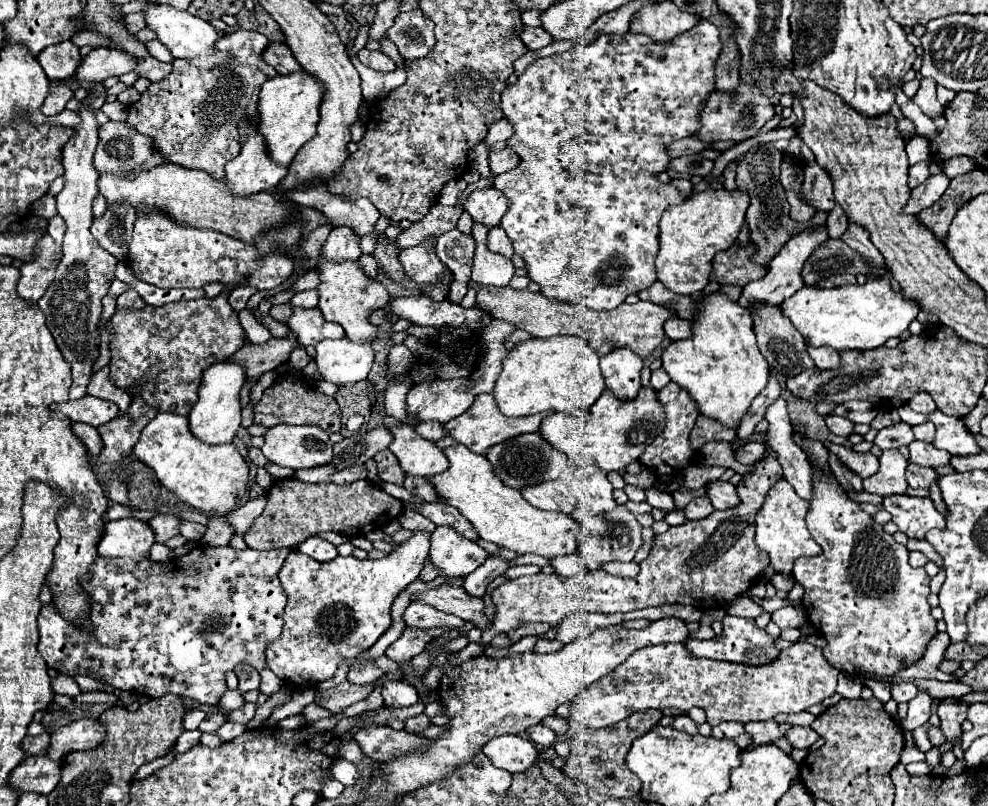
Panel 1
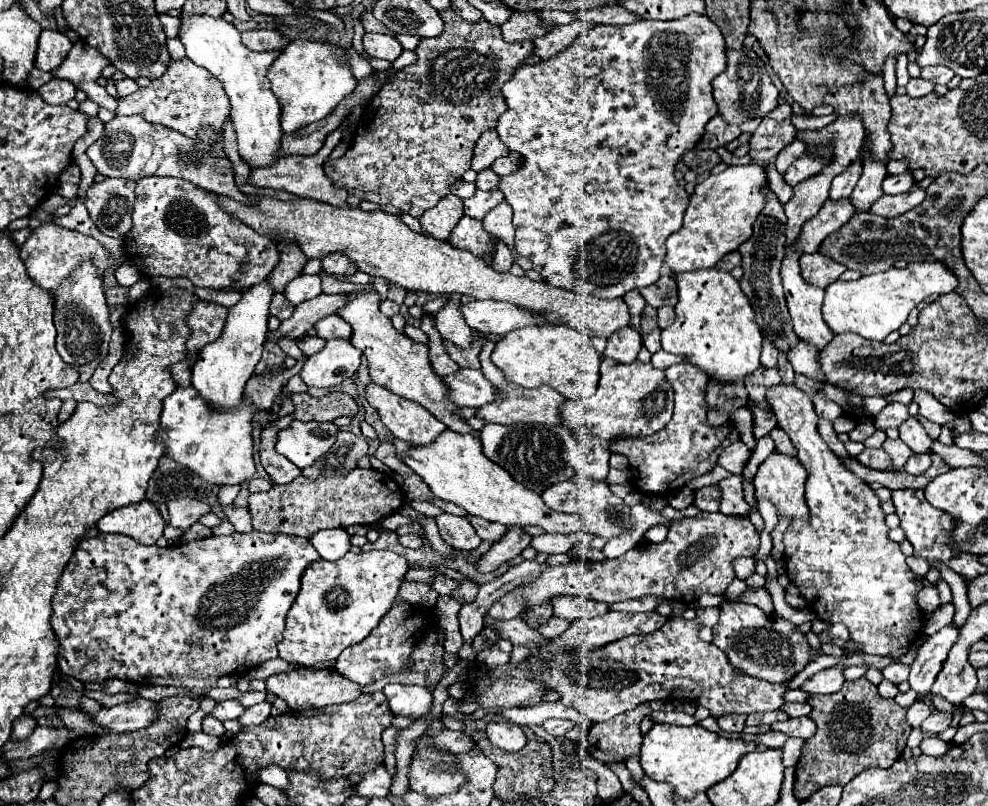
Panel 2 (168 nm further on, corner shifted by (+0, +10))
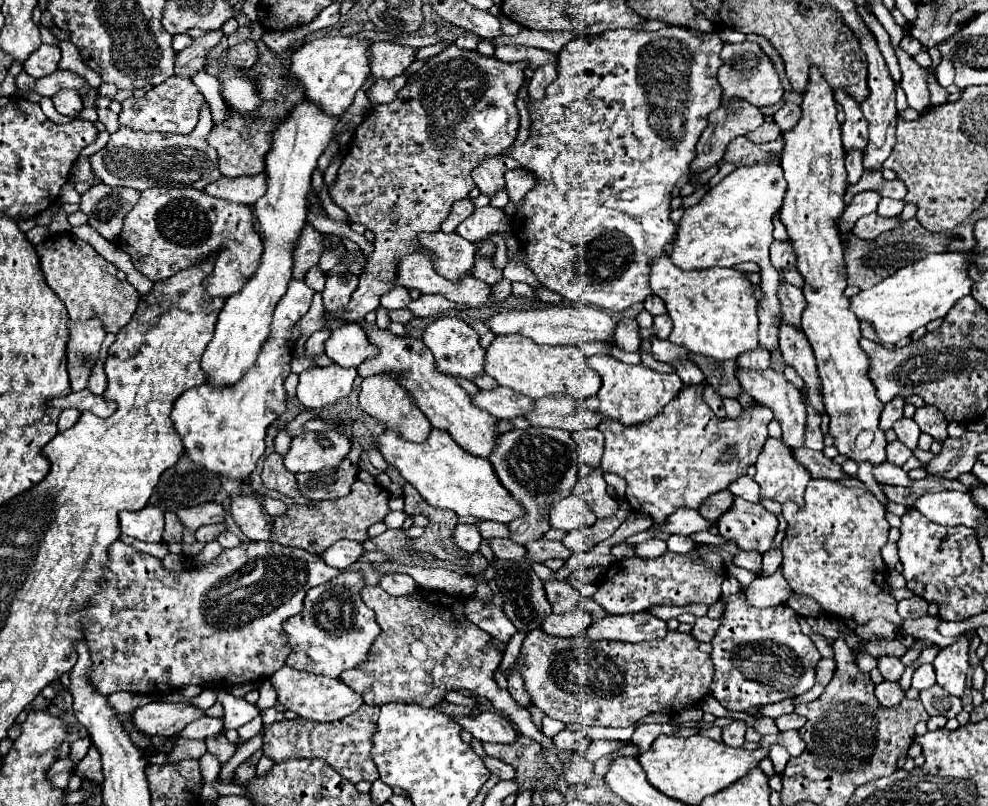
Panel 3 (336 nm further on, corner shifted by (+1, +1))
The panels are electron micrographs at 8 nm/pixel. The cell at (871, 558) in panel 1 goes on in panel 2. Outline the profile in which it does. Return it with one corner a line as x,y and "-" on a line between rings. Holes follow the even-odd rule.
786,384
774,386
768,392
768,402
778,418
778,426
790,436
798,450
796,458
808,472
806,504
810,508
810,518
808,522
790,522
788,530
784,532
784,562
790,582
798,586
806,598
806,606
816,614
818,620
830,624
842,622
850,630
850,640
856,642
866,654
890,656
894,650
908,648
924,624
916,600
916,594
924,588
924,578
908,568
900,544
888,538
888,526
882,520
886,514
880,508
880,500
876,498
874,490
864,480
854,476
822,440
818,434
818,416
814,414
812,400
802,390

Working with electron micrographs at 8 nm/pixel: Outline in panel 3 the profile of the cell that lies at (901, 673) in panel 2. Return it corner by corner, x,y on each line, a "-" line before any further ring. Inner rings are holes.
883,655
883,657
879,657
877,659
877,667
879,667
879,671
883,673
883,677
887,681
899,681
899,677
905,671
905,665
895,655

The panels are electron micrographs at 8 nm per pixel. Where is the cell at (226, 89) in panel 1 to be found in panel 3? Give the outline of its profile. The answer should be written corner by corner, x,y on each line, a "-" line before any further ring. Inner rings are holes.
171,77
169,81
149,89
145,97
129,97
123,101
123,111
119,115
119,123
125,127
131,127
133,131
143,131
143,133
191,133
193,127
197,125
199,117
199,107
205,103
205,97
199,93
195,83
191,79
177,79

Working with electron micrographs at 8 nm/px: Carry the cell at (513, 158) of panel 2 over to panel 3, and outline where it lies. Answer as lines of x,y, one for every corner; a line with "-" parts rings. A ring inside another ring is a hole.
513,169
513,171
507,171
507,173
505,173
505,191
507,191
511,203
507,203
503,211
505,211
509,217
513,217
513,213
517,211
519,203
521,203
523,197
525,197
525,193
531,191
531,189
535,187
535,183
537,183
537,179
535,179
535,175
533,175
531,171

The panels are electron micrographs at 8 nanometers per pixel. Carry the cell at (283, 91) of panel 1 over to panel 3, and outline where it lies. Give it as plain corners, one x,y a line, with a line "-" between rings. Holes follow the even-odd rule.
321,37
305,43
291,57
291,71
287,83
299,83
305,87
305,97
317,103
325,113
339,117
351,103
355,93
363,87
371,75
369,53
371,43
359,37

